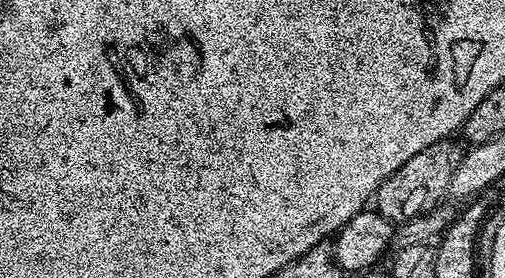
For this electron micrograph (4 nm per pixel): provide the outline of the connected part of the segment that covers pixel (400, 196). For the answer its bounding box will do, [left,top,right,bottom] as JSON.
[375,138,465,225]

